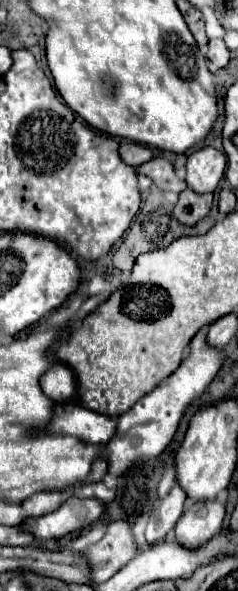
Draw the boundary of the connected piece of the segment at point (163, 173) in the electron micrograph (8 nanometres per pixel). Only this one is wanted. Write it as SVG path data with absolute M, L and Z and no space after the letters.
M155 157L155 159L147 161L147 163L143 163L141 167L137 167L137 171L151 177L153 183L163 191L181 193L183 189L187 189L187 183L177 179L177 175L173 171L173 165L163 157Z

